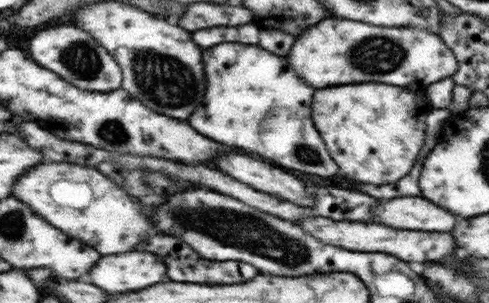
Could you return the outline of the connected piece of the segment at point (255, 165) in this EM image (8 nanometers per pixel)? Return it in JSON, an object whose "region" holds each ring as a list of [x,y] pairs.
{"region":[[[232,153],[222,157],[222,161],[218,161],[218,165],[214,167],[224,173],[230,173],[232,177],[238,177],[238,181],[246,181],[246,185],[252,185],[258,191],[297,203],[302,207],[313,208],[317,204],[315,195],[304,181],[286,171],[280,171],[278,167],[272,167],[266,161]]]}

